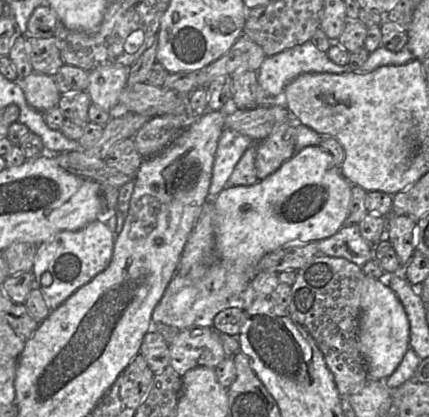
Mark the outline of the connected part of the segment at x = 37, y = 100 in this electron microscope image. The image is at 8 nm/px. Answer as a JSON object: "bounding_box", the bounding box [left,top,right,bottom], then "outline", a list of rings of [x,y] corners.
{"bounding_box":[16,72,61,113],"outline":[[[32,72],[29,76],[16,80],[24,91],[28,104],[41,113],[45,113],[59,103],[61,93],[54,75]]]}

